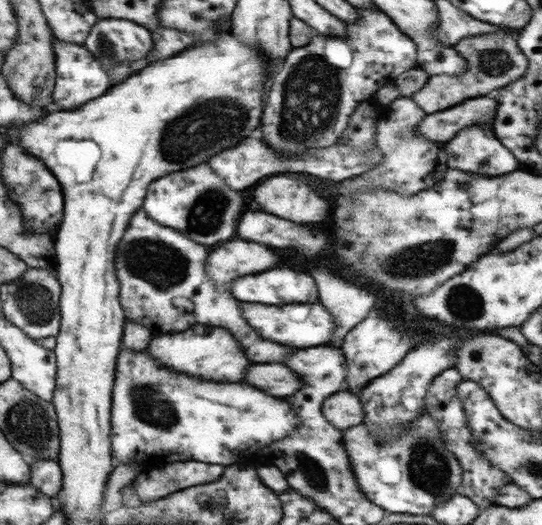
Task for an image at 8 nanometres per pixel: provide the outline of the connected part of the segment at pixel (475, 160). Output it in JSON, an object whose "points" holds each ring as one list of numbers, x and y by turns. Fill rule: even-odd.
{"points":[[490,124,470,126,461,129,451,140,444,143,447,149,447,168,473,173,473,175,503,175,515,171,521,166,507,147,500,142]]}

